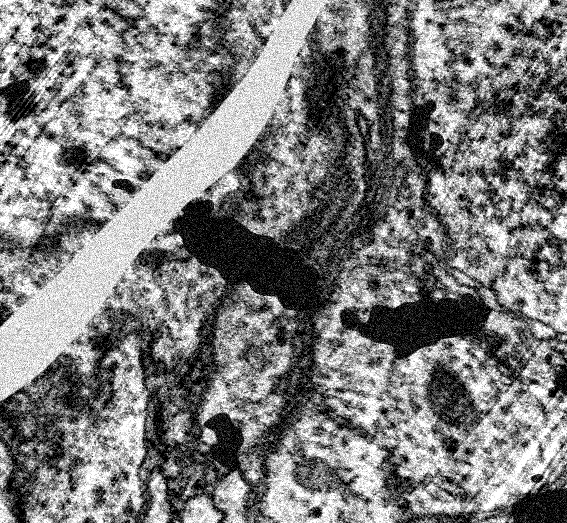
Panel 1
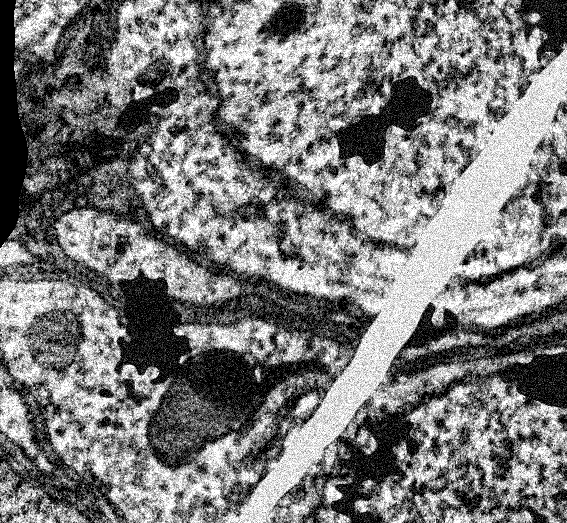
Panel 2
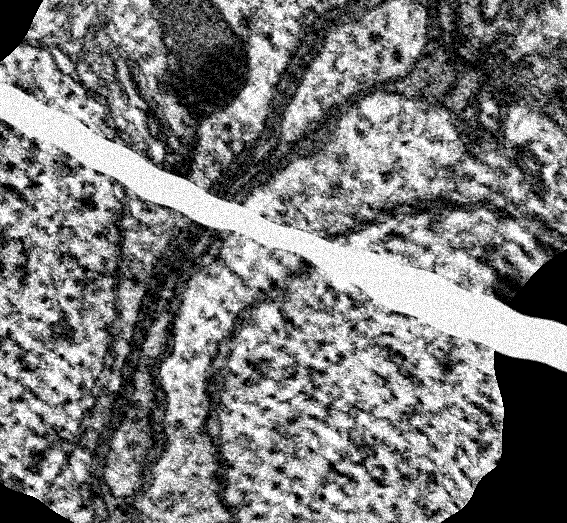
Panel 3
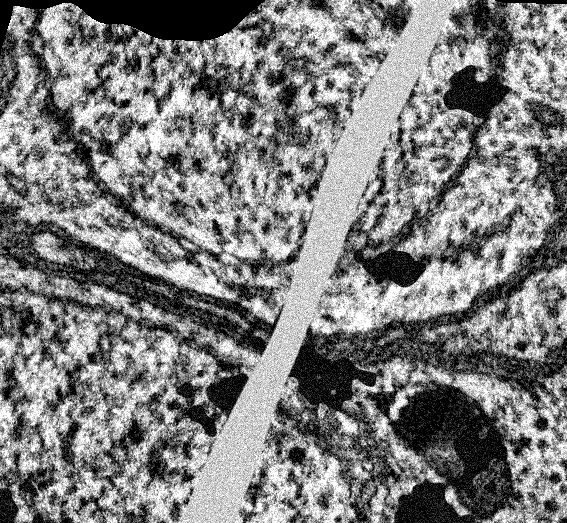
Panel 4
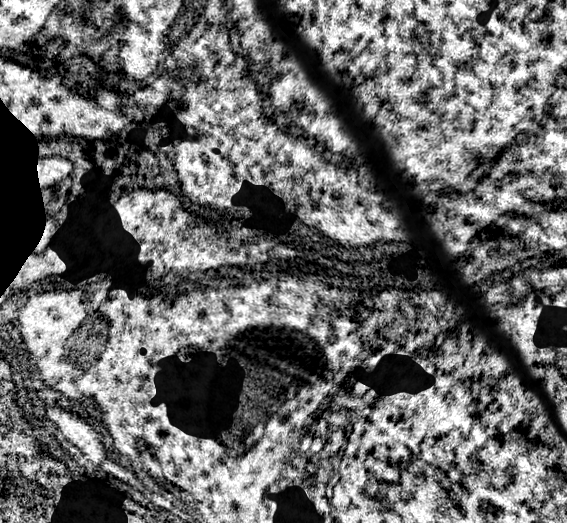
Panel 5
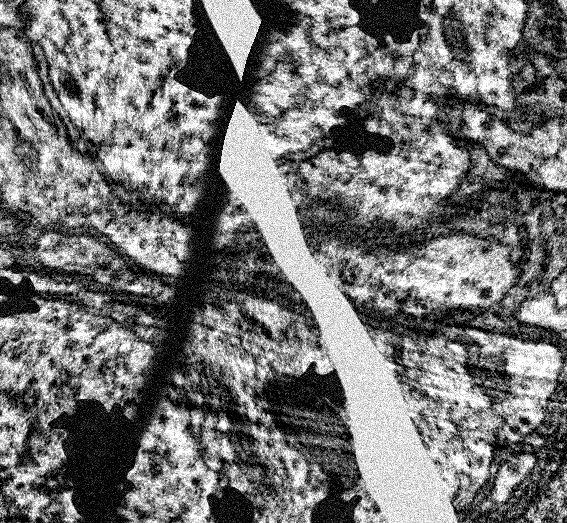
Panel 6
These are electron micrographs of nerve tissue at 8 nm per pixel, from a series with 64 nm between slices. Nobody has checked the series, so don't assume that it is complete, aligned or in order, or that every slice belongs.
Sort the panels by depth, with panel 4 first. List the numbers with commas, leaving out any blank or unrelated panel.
4, 2, 3, 5, 6, 1

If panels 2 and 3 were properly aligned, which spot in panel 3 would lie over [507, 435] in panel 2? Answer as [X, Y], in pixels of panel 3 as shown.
[41, 336]

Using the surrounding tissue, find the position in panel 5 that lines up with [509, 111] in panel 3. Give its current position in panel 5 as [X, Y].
[128, 86]

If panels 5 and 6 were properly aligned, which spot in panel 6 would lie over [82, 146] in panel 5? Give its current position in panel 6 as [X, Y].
[563, 198]

